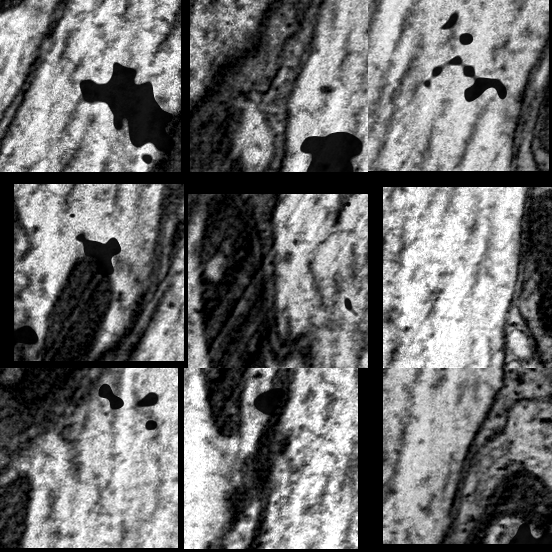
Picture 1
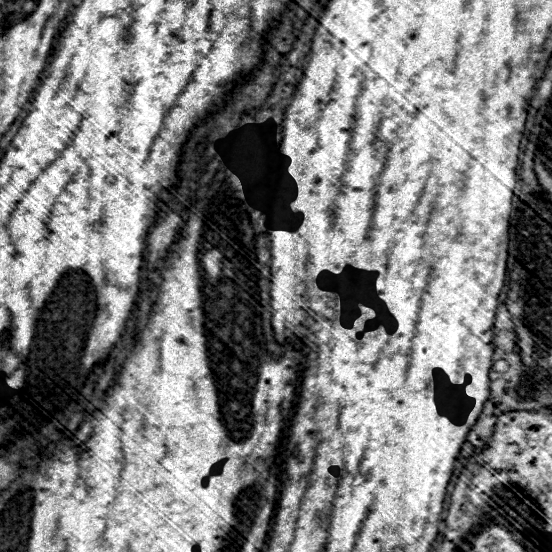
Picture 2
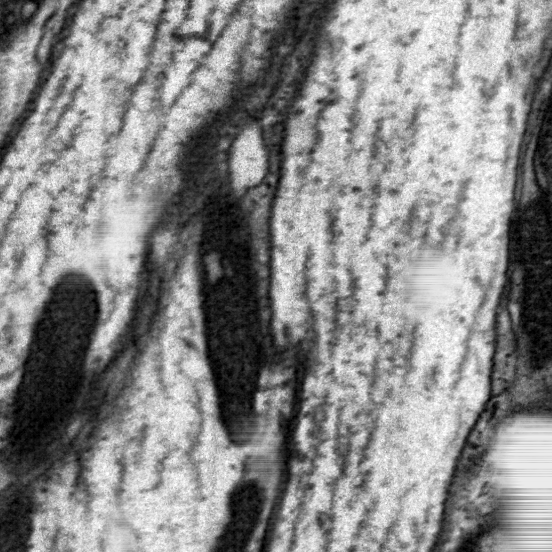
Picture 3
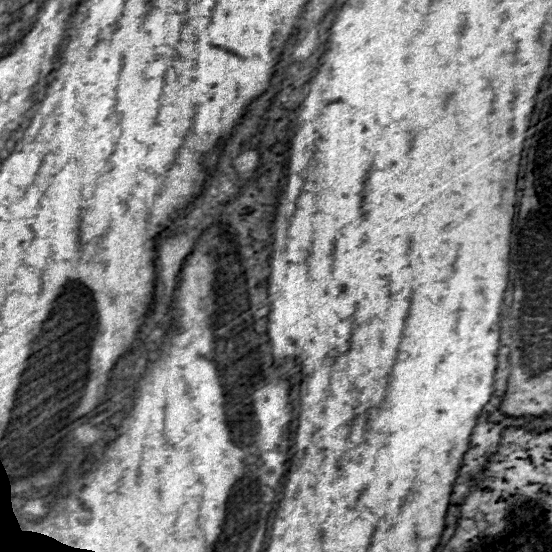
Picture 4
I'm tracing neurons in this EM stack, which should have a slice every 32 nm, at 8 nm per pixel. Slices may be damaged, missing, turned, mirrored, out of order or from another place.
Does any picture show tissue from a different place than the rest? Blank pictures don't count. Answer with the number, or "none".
none

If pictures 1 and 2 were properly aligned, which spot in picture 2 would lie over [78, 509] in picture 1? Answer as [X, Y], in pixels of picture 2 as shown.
[84, 514]

